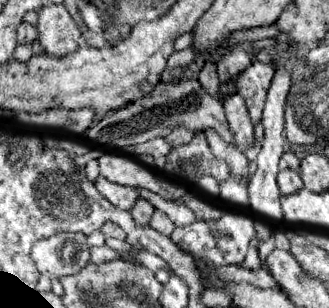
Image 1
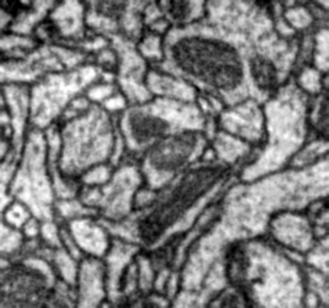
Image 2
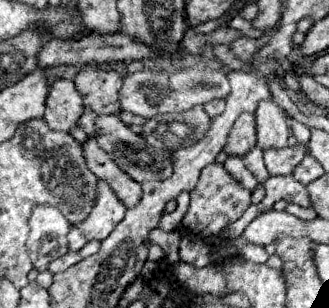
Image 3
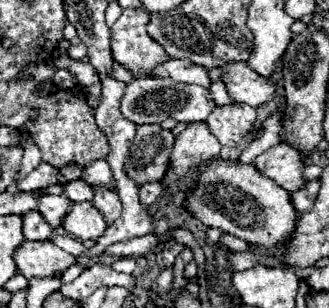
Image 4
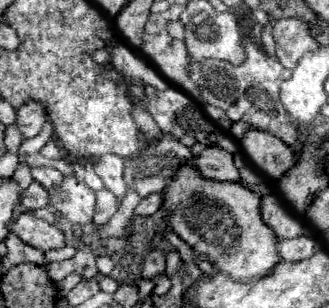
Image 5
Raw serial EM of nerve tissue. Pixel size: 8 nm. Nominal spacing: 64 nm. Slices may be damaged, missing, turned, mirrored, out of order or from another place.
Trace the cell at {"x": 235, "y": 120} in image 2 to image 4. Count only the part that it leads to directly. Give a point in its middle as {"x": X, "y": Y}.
{"x": 245, "y": 86}

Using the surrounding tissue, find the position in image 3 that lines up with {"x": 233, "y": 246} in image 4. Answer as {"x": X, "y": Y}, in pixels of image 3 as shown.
{"x": 196, "y": 3}

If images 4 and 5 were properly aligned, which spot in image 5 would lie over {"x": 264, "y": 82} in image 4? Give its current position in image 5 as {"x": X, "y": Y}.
{"x": 275, "y": 151}

